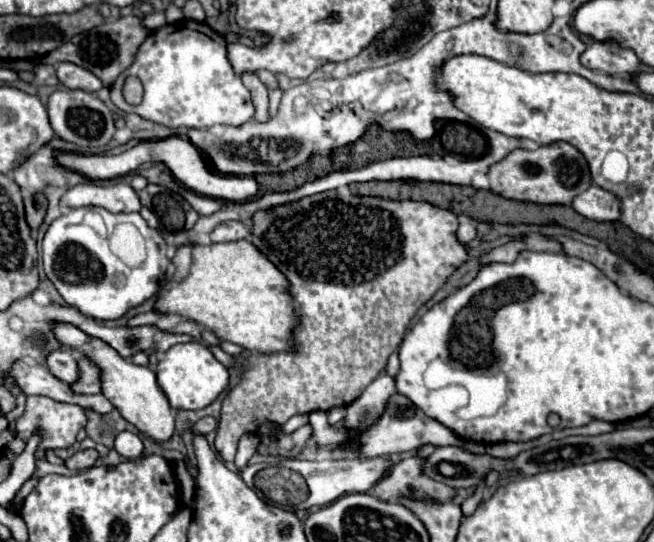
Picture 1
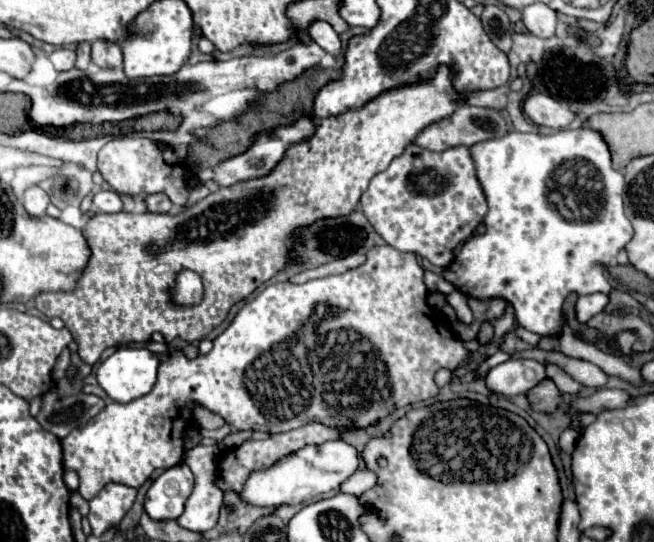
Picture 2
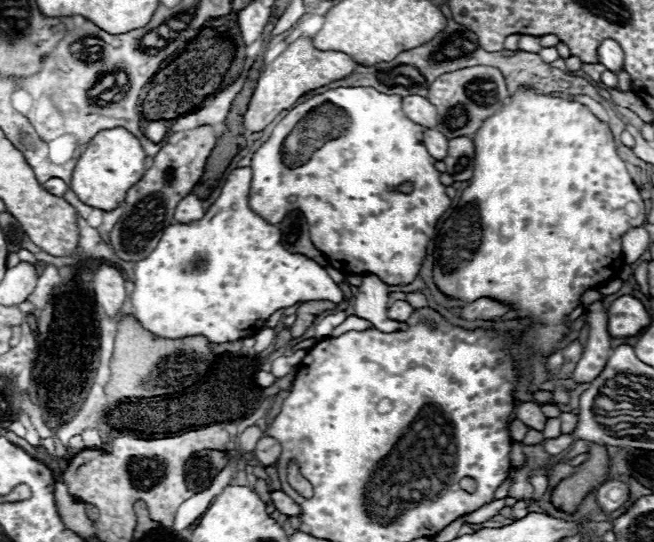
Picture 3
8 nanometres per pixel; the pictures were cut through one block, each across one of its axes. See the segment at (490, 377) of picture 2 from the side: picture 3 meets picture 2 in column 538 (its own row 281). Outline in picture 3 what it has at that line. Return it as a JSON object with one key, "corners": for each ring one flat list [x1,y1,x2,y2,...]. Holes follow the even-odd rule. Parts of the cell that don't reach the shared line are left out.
{"corners":[[366,274,354,298,354,314,362,316,364,320,370,320,370,324,382,332,394,332,408,326,408,324,392,324,392,320,386,316,386,310,388,310,388,284,384,284,374,274]]}

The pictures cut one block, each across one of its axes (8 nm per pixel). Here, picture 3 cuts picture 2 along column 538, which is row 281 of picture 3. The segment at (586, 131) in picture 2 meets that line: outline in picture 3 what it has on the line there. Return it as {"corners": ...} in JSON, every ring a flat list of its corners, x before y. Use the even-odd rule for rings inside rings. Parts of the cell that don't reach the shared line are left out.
{"corners":[[236,168,230,172,220,198,206,210,204,218,188,224,172,224,164,230,154,252,136,262,132,314,148,332,162,338,184,338,200,334,210,342,224,344,254,336,280,308,290,308,306,300,332,300,334,304,344,300,340,286,320,264,302,254,290,254,284,250,280,242,280,230,252,212,248,204,250,182,250,168]]}

